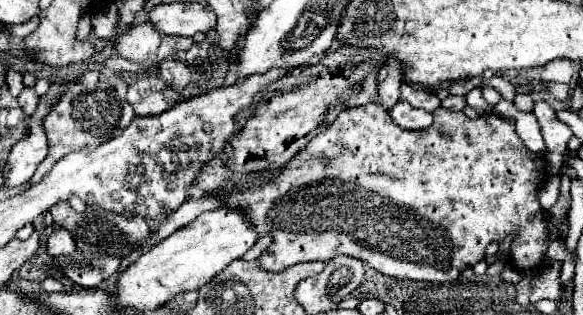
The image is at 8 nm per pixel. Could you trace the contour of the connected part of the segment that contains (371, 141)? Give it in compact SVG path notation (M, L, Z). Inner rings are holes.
M378 103L344 109L336 117L336 121L330 123L326 127L326 131L316 135L292 161L288 161L274 179L260 181L258 185L248 185L244 191L238 189L236 181L230 181L222 189L216 189L216 191L230 191L230 195L224 199L224 205L228 209L236 209L236 207L242 209L246 213L246 217L250 217L250 221L254 221L254 229L258 229L258 237L264 237L268 233L272 235L270 247L266 251L262 251L262 255L258 257L258 263L262 265L262 269L280 273L286 267L292 267L296 263L304 263L304 261L328 263L336 255L350 255L360 261L366 261L370 267L374 267L376 271L390 275L390 277L442 283L442 281L454 279L466 267L474 267L484 257L484 251L492 241L502 241L506 235L514 235L514 241L510 245L510 263L520 271L532 271L532 269L540 271L544 267L544 257L546 257L546 249L548 249L548 219L542 213L538 197L536 197L542 181L546 179L544 155L530 151L520 141L512 119L502 119L494 113L484 113L476 119L468 119L460 111L450 111L450 109L442 109L442 107L436 109L432 115L434 115L434 123L430 125L430 129L414 133L414 131L406 131L406 129L400 129L398 125L394 125L388 111L384 107L380 107Z

